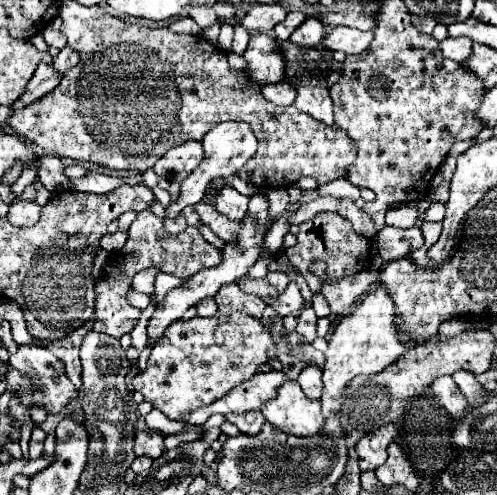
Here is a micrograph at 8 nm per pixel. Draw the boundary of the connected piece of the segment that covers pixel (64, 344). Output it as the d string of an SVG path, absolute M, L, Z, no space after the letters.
M86 322L82 328L74 330L70 336L50 342L48 350L60 358L66 366L66 374L72 380L74 386L82 386L82 364L80 364L80 344L84 340L84 336L92 330L92 322Z

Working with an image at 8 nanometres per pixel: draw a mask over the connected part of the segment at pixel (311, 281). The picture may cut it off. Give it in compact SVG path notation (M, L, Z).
M328 212L328 214L318 214L316 218L300 224L298 244L292 248L286 248L286 256L288 256L290 264L296 266L300 270L300 274L306 278L312 292L318 292L320 280L314 274L310 274L310 270L308 270L310 262L312 260L324 260L330 268L330 276L358 274L360 270L368 268L368 264L370 264L370 240L364 238L362 234L358 234L346 218L342 218L340 214Z

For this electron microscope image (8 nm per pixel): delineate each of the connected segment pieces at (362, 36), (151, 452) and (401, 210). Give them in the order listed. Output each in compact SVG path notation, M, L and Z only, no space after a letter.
M338 26L322 42L331 51L341 51L346 55L357 55L368 50L372 38L374 38L372 30L360 31L354 30L354 28L346 28L346 26Z
M136 430L134 434L134 454L158 458L164 452L164 434L156 430Z
M404 204L404 206L394 206L386 214L386 226L398 226L398 228L410 228L416 224L416 212L418 204Z

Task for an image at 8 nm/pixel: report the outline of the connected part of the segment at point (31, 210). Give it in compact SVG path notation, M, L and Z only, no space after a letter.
M18 200L14 204L10 204L10 212L8 212L8 220L14 226L34 226L34 222L40 218L40 206L36 202L24 202Z

